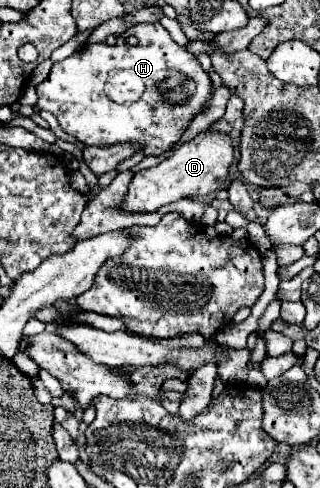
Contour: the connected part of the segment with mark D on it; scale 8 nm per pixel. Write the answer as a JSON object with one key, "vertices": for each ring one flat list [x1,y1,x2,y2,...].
{"vertices":[[203,131,195,139,183,143,169,159,161,161,157,167,135,173,119,209,123,213,153,213,159,207,179,201,183,197,205,197,225,187,231,161,233,161,231,139,227,135]]}

